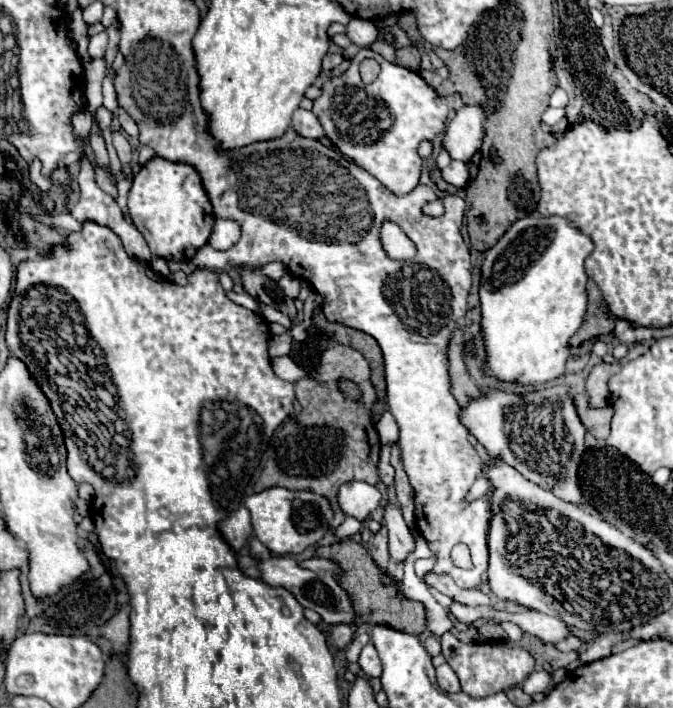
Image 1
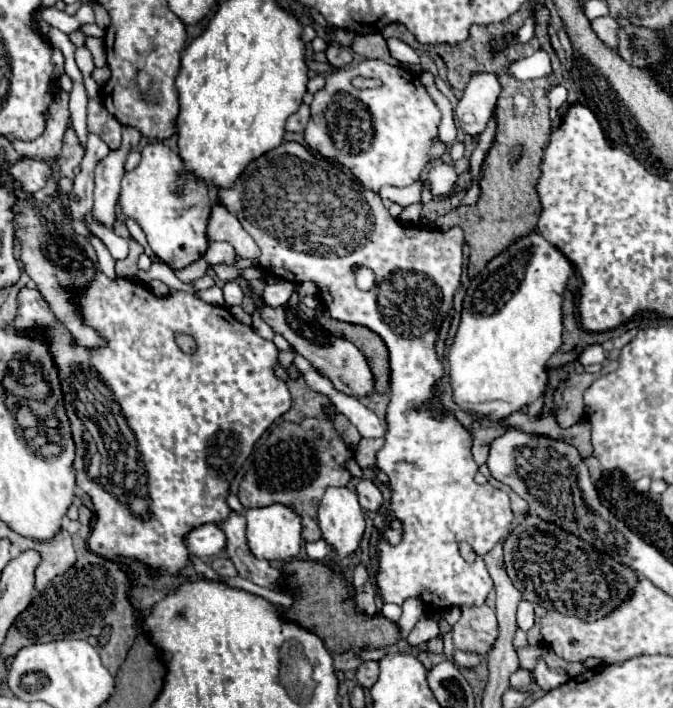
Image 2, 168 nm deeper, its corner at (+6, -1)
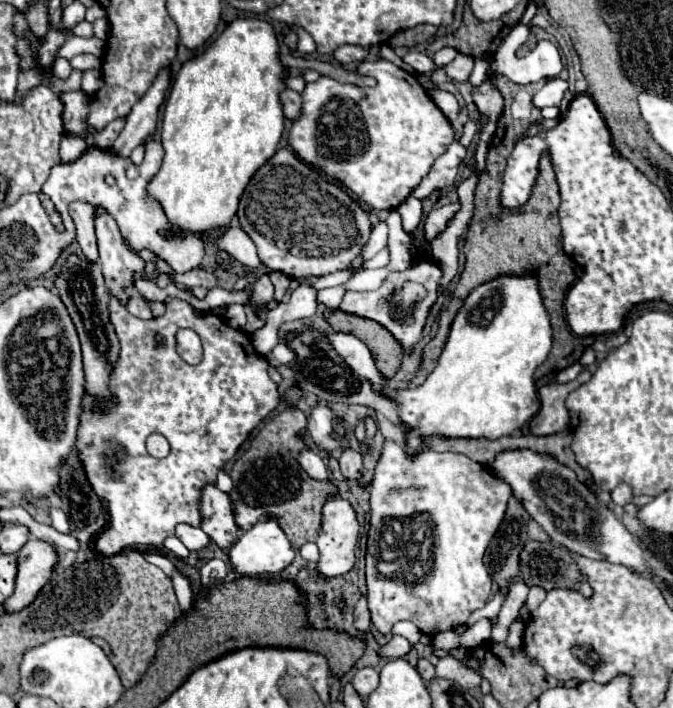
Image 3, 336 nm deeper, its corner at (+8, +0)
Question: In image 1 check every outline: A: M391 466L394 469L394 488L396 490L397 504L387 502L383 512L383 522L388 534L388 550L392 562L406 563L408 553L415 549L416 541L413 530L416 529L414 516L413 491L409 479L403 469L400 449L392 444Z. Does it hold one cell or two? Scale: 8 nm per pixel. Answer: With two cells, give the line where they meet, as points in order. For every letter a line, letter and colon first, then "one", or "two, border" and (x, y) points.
A: two, border (397, 502), (402, 518), (412, 530)

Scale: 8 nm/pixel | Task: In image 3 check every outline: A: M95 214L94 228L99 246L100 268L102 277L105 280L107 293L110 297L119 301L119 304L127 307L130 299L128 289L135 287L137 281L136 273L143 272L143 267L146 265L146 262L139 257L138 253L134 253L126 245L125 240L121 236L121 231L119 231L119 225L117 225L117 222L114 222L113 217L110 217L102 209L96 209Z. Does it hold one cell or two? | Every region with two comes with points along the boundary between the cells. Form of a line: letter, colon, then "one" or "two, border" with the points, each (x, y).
A: one

